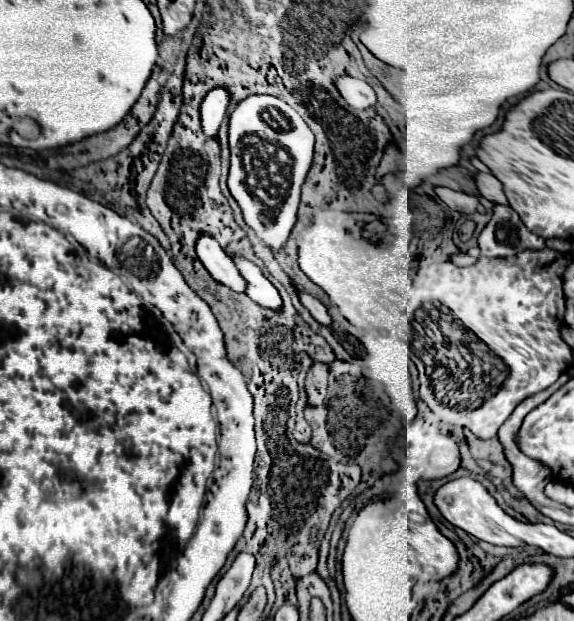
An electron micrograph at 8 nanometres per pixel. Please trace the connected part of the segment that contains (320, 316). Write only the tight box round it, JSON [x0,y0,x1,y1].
[299,292,331,326]

